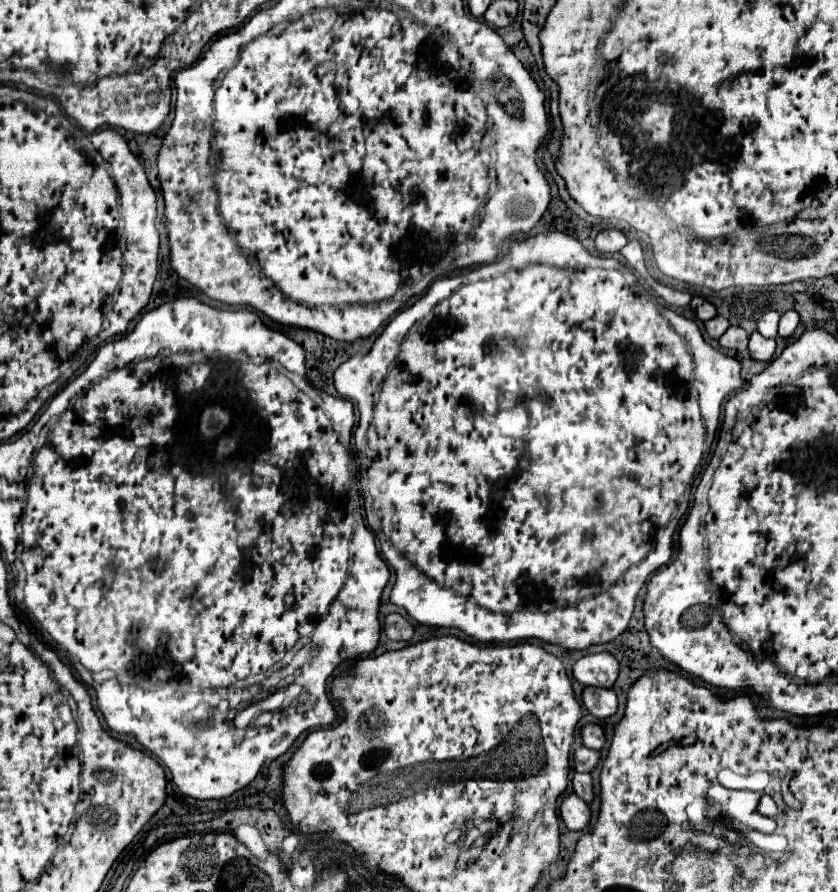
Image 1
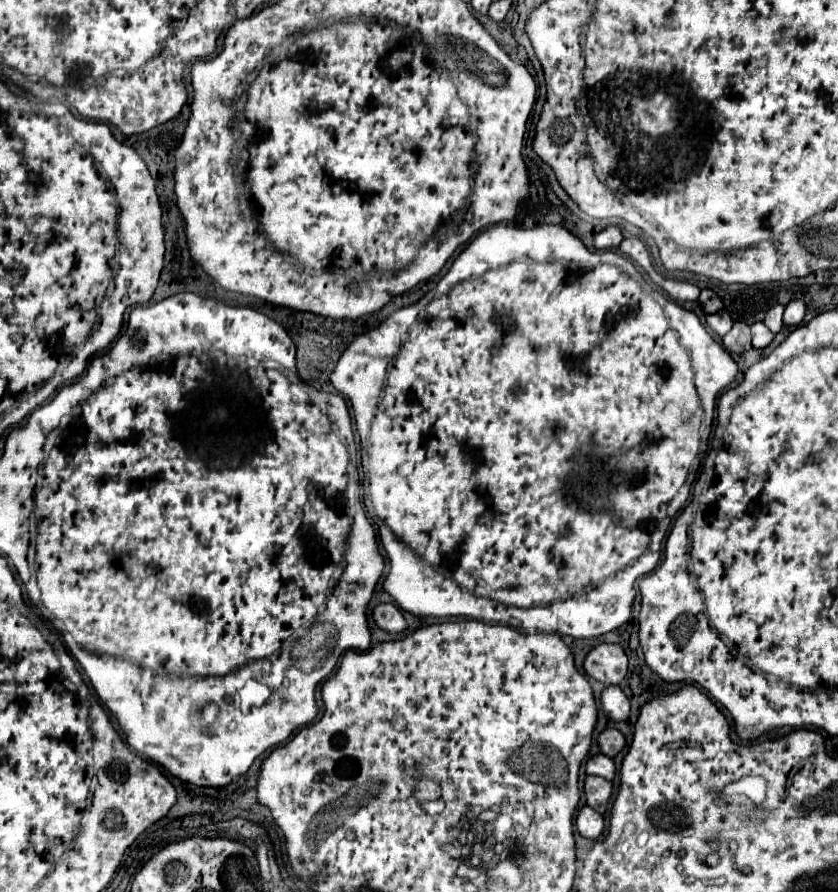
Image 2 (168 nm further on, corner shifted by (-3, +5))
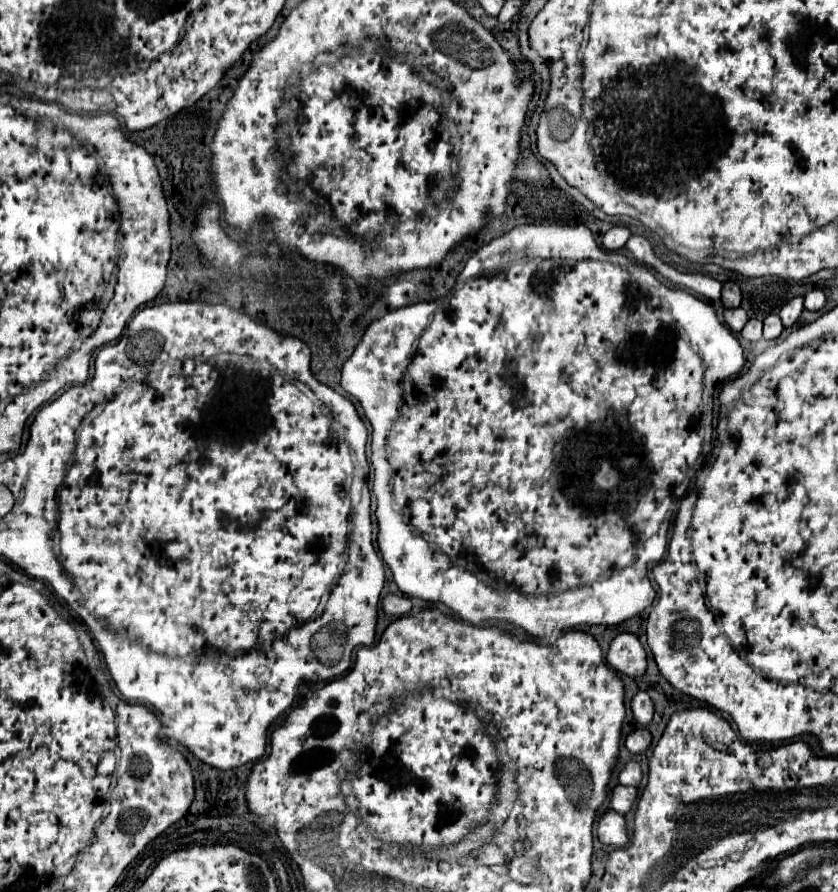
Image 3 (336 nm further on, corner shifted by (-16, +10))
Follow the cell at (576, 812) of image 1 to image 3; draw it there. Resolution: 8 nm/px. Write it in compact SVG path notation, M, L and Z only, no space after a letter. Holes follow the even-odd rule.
M606 811L598 825L598 839L604 845L624 847L628 843L628 831L626 831L624 817L614 811Z

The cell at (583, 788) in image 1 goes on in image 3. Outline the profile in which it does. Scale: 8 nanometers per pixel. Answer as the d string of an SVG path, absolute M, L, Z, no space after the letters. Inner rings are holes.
M618 785L618 787L614 787L610 807L612 807L616 813L626 815L626 813L630 811L630 807L634 805L636 797L638 797L636 787L624 787L624 785Z

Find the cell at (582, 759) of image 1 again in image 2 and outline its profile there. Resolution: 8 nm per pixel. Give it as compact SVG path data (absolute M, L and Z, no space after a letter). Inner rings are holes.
M597 754L597 756L593 756L587 762L585 772L601 776L601 778L607 778L607 780L613 780L613 776L615 776L615 762L613 762L613 758L609 758L605 754Z

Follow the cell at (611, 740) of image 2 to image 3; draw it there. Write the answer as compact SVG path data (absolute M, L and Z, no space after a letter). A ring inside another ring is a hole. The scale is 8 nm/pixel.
M646 727L632 731L632 733L628 735L628 739L626 739L626 747L628 747L628 751L634 753L634 755L644 753L644 751L650 747L650 743L652 743L652 735L650 735L650 731L648 731Z

